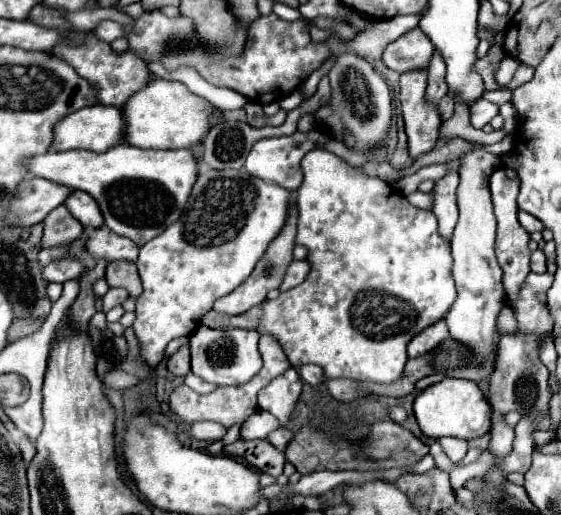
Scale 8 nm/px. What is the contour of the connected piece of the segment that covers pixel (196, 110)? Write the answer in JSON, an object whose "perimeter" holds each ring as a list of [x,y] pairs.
{"perimeter":[[[153,75],[151,83],[127,101],[123,113],[127,121],[129,145],[139,149],[185,149],[199,143],[211,131],[215,107],[209,101],[193,95],[183,83]]]}

